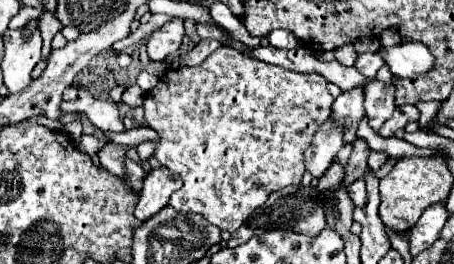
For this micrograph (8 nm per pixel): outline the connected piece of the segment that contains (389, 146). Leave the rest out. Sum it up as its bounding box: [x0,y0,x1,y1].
[358,117,420,157]

